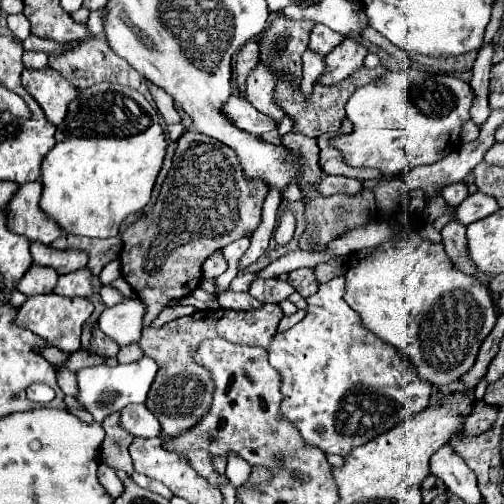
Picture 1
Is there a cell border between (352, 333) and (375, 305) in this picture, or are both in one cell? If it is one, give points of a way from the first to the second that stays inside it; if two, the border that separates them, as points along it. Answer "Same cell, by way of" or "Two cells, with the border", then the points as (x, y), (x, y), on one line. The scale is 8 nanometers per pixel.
Two cells, with the border (345, 274), (344, 301), (360, 316), (361, 326), (380, 337), (384, 343), (389, 343), (394, 349), (401, 352), (409, 362), (414, 364), (420, 377)

